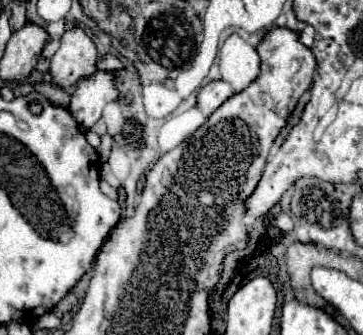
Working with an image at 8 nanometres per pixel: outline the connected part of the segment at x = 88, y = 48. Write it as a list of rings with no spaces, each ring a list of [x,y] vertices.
[[[75,27],[65,31],[61,37],[61,47],[51,59],[51,75],[55,85],[67,89],[79,79],[93,75],[97,59],[99,53],[95,43],[83,29]]]

